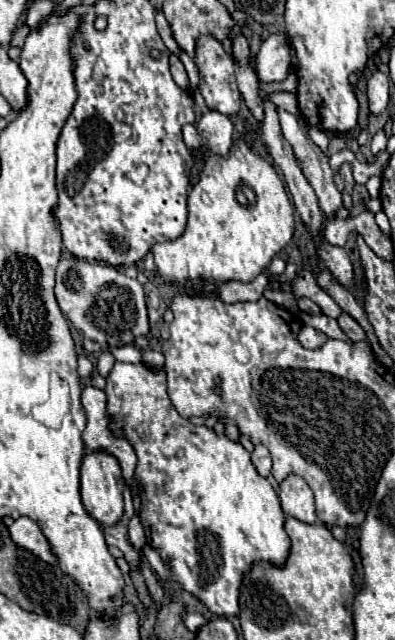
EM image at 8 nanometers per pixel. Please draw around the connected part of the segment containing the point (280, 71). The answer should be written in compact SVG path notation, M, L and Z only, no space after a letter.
M285 32L271 34L257 54L259 80L285 80L291 66L291 46Z

